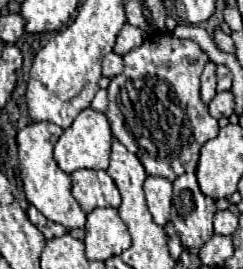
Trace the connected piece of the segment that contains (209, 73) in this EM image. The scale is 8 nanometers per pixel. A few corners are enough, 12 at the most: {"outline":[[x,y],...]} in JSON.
{"outline":[[216,64],[204,66],[200,94],[206,104],[216,94]]}

